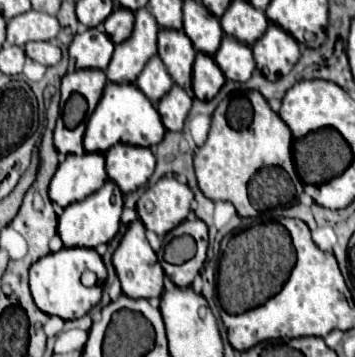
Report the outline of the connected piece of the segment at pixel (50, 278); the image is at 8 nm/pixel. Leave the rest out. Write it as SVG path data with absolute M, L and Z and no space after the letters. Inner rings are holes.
M73 247L73 249L61 249L57 253L49 253L41 257L37 263L31 265L29 271L29 285L31 285L31 295L35 305L47 313L47 315L57 315L65 321L69 319L79 319L83 317L91 307L95 307L101 299L103 291L103 281L105 281L105 265L95 249L83 249L83 247ZM83 271L93 271L97 273L97 285L95 287L85 287L81 283Z

